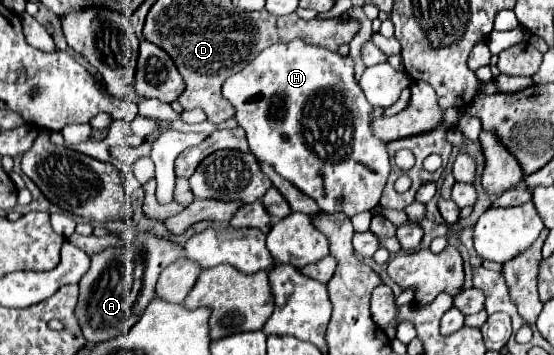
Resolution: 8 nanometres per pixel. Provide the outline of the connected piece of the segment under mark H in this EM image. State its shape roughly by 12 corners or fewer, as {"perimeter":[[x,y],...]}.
{"perimeter":[[301,39],[223,83],[249,151],[325,213],[391,173],[353,61]]}

